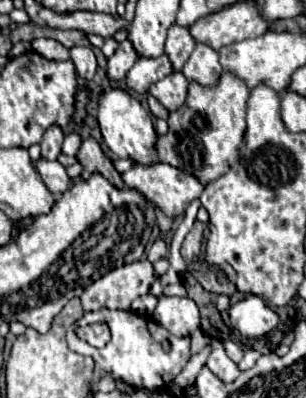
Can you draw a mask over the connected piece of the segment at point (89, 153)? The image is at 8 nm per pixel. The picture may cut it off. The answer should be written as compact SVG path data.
M85 139L83 143L91 143L91 145L83 145L77 153L79 163L83 165L83 173L81 177L87 179L93 171L101 171L101 169L109 169L109 159L105 157L103 149L99 147L99 143L95 139Z

